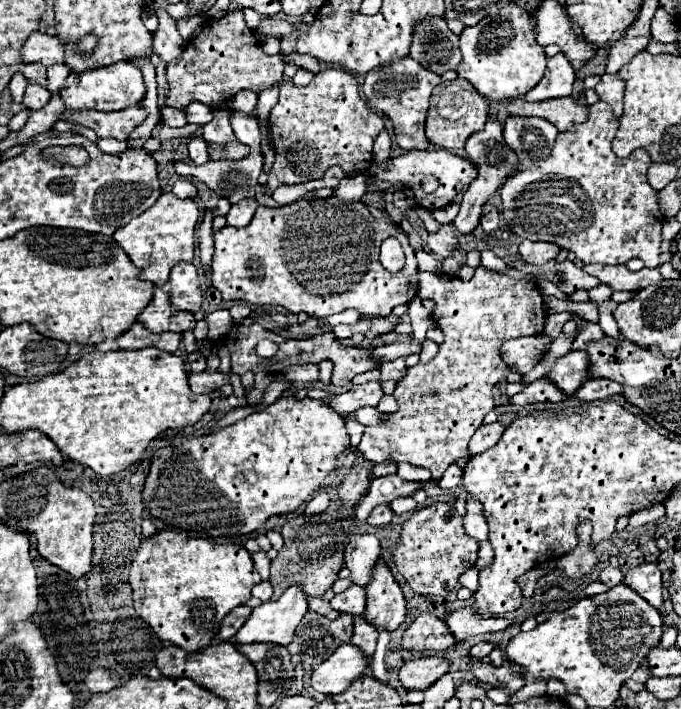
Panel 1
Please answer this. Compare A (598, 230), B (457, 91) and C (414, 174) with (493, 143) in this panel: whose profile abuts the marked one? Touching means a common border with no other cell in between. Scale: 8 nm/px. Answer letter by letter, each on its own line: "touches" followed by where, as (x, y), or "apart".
A: touches (508, 177)
B: touches (477, 131)
C: touches (476, 173)

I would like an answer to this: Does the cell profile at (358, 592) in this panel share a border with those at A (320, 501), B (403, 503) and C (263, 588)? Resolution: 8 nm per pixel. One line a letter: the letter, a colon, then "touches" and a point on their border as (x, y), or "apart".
A: apart
B: apart
C: apart

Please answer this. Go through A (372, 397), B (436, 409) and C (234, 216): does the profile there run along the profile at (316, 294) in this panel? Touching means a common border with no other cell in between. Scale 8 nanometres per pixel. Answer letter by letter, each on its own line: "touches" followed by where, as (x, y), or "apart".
A: apart
B: touches (417, 282)
C: touches (247, 224)

